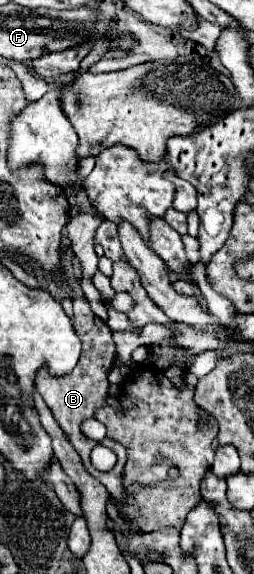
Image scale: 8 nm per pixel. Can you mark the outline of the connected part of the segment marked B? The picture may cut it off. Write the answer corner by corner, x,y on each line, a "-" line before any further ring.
74,298
74,330
76,334
82,338
82,356
76,364
76,368
68,374
68,376
52,376
48,372
48,368
40,368
40,372
36,372
36,388
38,392
42,394
44,402
48,404
48,408
52,410
54,418
58,420
58,424
64,428
64,432
68,434
70,442
74,444
76,452
80,454
82,462
84,462
84,468
96,478
100,480
106,490
110,492
110,496
116,500
116,508
120,512
120,496
124,496
124,486
122,486
122,472
124,472
124,464
126,464
126,450
116,444
114,440
102,440
100,444
108,446
110,450
116,452
118,456
118,462
116,466
110,470
110,472
98,472
92,464
90,464
90,450
96,446
96,440
90,440
88,436
82,434
82,422
94,418
96,414
96,408
108,404
108,392
110,392
110,382
108,382
108,372
114,368
114,362
116,362
116,346
114,346
114,340
112,340
112,330
108,328
108,324
98,318
92,308
90,308
90,302
86,298

